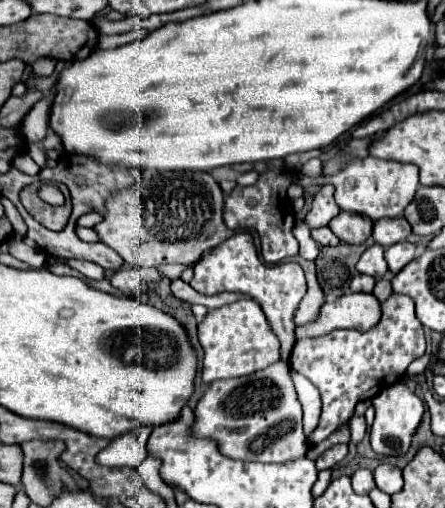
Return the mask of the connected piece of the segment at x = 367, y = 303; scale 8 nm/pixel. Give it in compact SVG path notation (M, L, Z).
M345 294L335 302L325 302L313 322L295 326L295 340L325 336L335 328L369 330L381 318L381 304L373 294Z

